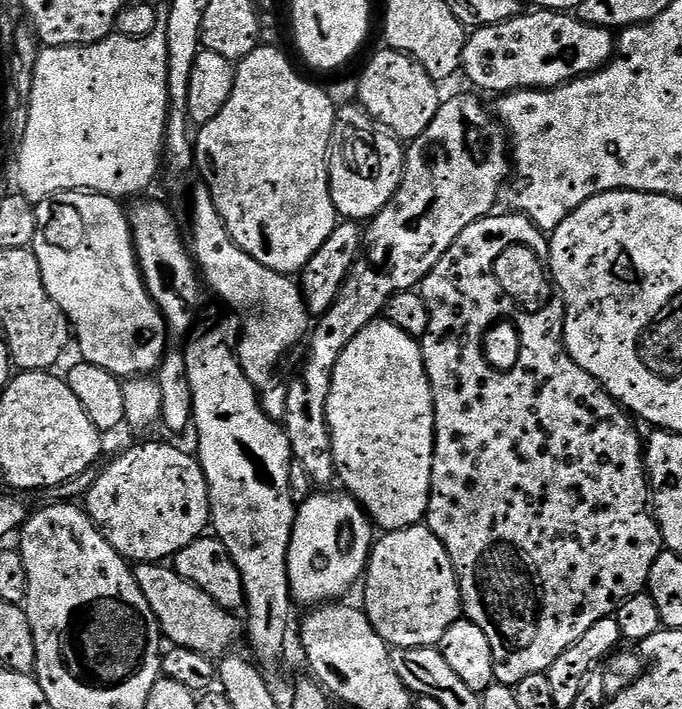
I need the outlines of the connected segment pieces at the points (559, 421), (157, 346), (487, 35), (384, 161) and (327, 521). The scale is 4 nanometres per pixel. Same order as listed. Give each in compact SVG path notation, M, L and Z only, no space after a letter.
M493 214L491 216L483 216L478 222L466 226L466 230L462 230L462 234L458 234L454 246L450 246L448 253L438 262L438 266L434 266L432 272L421 281L418 291L424 297L428 313L430 314L430 326L420 340L420 349L422 350L422 358L426 366L428 381L432 387L434 430L436 431L432 489L430 490L426 526L439 538L442 546L446 546L446 550L452 559L452 564L456 567L456 580L460 583L463 615L467 619L473 620L478 626L482 626L482 631L486 633L486 638L490 638L490 646L496 659L494 662L495 683L515 686L518 682L522 682L522 678L527 678L530 674L547 672L550 666L554 666L554 662L558 662L558 658L562 658L562 654L566 654L566 650L570 650L570 646L574 646L574 642L578 642L578 638L582 638L582 634L586 634L586 630L590 630L590 626L594 626L594 622L602 622L615 617L616 612L622 606L622 602L626 602L630 598L634 598L638 593L645 591L648 587L650 570L657 558L660 557L661 552L665 551L666 545L664 535L660 532L660 524L654 515L652 490L646 467L646 448L642 443L642 436L640 440L639 430L632 425L634 423L633 417L625 411L621 404L593 376L586 374L586 370L582 370L582 366L578 366L578 362L574 362L574 358L568 352L568 347L564 345L564 298L560 295L559 288L556 287L556 279L552 277L552 263L550 262L550 250L548 249L549 237L541 232L537 228L536 223L528 219L528 217L519 214L511 215L499 216L499 214Z
M60 192L57 196L50 196L46 200L39 201L35 205L36 210L36 236L32 240L31 250L38 258L38 264L42 270L42 278L46 290L54 302L66 314L71 331L74 333L74 344L80 347L79 359L85 364L102 366L102 370L110 370L110 374L121 378L147 377L155 373L164 362L164 357L169 351L170 333L168 323L165 322L160 308L154 302L152 295L148 293L148 288L144 284L144 276L140 273L140 264L136 260L136 243L132 241L132 225L129 213L124 212L124 208L119 199L115 196L102 196L94 192Z
M532 10L498 26L475 29L465 39L462 72L481 93L543 90L599 71L618 48L613 29L588 24L567 12Z
M363 108L339 109L328 157L330 194L337 213L348 222L368 222L379 214L399 190L406 148L389 129L376 123Z
M320 490L305 500L299 501L296 521L292 527L292 541L288 547L288 585L293 601L297 605L323 606L339 601L352 587L361 583L365 575L368 560L374 547L374 525L367 512L354 497L343 491Z

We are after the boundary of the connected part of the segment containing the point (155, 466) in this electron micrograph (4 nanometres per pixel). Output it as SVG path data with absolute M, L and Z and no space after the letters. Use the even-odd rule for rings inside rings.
M140 444L137 448L132 448L129 452L124 452L101 476L97 475L92 481L92 489L86 494L86 511L88 517L96 523L100 533L114 546L118 555L123 556L129 562L164 562L175 557L177 552L181 552L190 542L197 539L209 527L210 524L210 498L208 497L208 483L204 477L204 471L200 465L199 459L188 452L183 452L180 448L175 448L172 444Z

